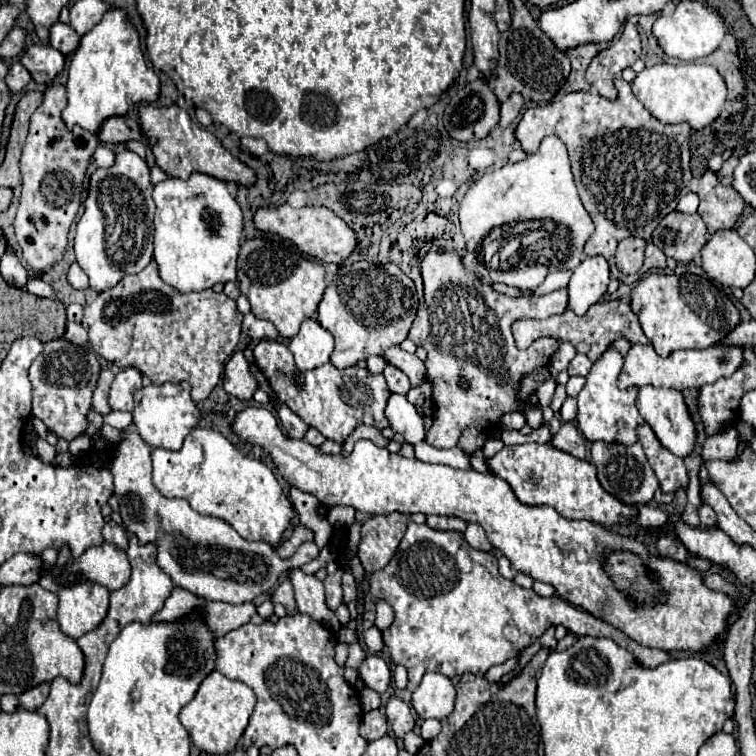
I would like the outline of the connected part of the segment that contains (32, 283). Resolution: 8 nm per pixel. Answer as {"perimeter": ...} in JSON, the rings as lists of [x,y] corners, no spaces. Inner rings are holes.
{"perimeter":[[[29,278],[27,284],[27,291],[35,296],[41,298],[52,298],[54,297],[51,286],[44,282],[41,278]]]}

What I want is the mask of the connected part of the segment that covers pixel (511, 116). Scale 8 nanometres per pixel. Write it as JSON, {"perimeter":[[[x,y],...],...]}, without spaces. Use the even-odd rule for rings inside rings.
{"perimeter":[[[513,93],[505,103],[501,103],[501,123],[499,125],[501,127],[511,125],[523,107],[525,107],[525,99],[519,93]]]}

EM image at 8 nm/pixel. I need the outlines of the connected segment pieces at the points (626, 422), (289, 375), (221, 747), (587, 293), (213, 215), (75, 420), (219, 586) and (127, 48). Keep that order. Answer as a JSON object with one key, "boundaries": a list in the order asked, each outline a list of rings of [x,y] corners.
{"boundaries":[[[[607,347],[605,353],[593,363],[587,383],[577,395],[579,401],[579,415],[577,415],[577,427],[589,441],[605,441],[605,443],[623,443],[633,445],[637,441],[635,427],[645,421],[635,409],[635,401],[638,395],[638,388],[633,386],[629,389],[617,387],[617,377],[623,367],[623,355],[615,347]]],[[[259,341],[253,349],[257,367],[267,375],[279,401],[283,401],[293,413],[297,413],[309,427],[315,427],[321,435],[333,441],[345,441],[361,421],[383,429],[389,425],[385,421],[385,401],[389,399],[389,387],[383,375],[369,373],[369,369],[349,367],[339,371],[337,367],[323,365],[319,371],[297,371],[293,355],[279,341]]],[[[211,671],[199,685],[195,697],[181,709],[179,721],[189,731],[189,737],[197,749],[209,755],[229,755],[237,739],[247,727],[247,721],[255,707],[255,693],[249,685],[229,679],[219,671]]],[[[587,257],[579,267],[573,269],[569,281],[569,309],[577,315],[585,315],[607,291],[609,265],[605,257]]],[[[191,173],[189,179],[169,177],[167,181],[157,183],[153,189],[153,199],[157,205],[155,211],[155,261],[159,263],[161,279],[173,285],[181,293],[201,291],[216,283],[225,284],[237,281],[237,258],[241,237],[243,237],[243,213],[237,201],[231,197],[225,181],[219,181],[205,173]]],[[[55,339],[45,343],[43,353],[33,361],[29,369],[29,379],[33,385],[33,415],[39,417],[49,431],[55,431],[57,437],[63,437],[67,441],[73,441],[77,435],[85,433],[87,429],[87,413],[91,409],[91,395],[93,395],[93,385],[97,383],[97,373],[101,371],[101,365],[97,361],[97,355],[87,349],[87,347],[77,347],[65,339]]],[[[127,429],[123,433],[121,445],[117,445],[117,449],[115,449],[115,457],[113,457],[113,463],[111,463],[111,473],[113,473],[113,479],[115,479],[115,495],[119,497],[119,505],[121,505],[119,513],[123,517],[123,527],[129,533],[137,535],[141,545],[151,543],[151,545],[157,547],[157,565],[171,577],[175,587],[187,589],[187,591],[191,591],[199,597],[205,597],[209,601],[225,601],[225,603],[235,603],[235,605],[253,601],[257,595],[275,589],[275,585],[279,583],[279,577],[283,573],[287,573],[291,567],[301,567],[301,565],[313,561],[319,555],[319,547],[313,541],[309,541],[309,543],[303,543],[295,551],[293,557],[281,559],[269,543],[243,539],[223,519],[205,517],[205,515],[193,511],[191,505],[185,499],[163,497],[151,483],[151,449],[133,429]]],[[[123,9],[107,11],[103,19],[81,37],[77,51],[73,53],[67,81],[69,103],[63,111],[65,125],[69,129],[73,125],[81,125],[91,133],[97,133],[97,125],[101,125],[105,117],[127,113],[129,105],[153,103],[157,97],[159,77],[145,65],[145,57],[139,47],[139,31]]]]}

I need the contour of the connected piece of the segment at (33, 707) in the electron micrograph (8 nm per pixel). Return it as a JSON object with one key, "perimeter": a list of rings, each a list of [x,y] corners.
{"perimeter":[[[43,683],[43,685],[37,685],[29,691],[25,691],[23,695],[19,695],[19,703],[27,711],[37,711],[43,705],[43,701],[47,699],[47,695],[49,695],[49,683]]]}

